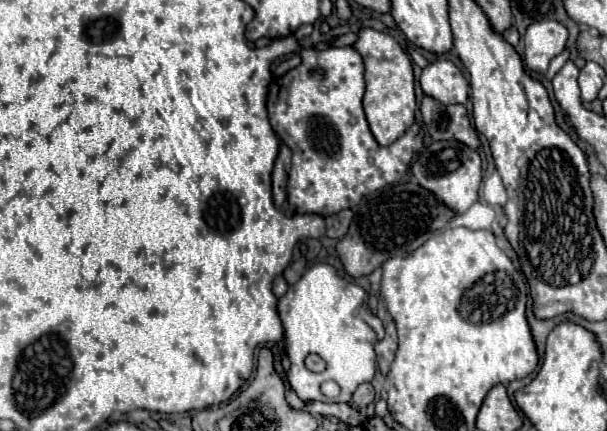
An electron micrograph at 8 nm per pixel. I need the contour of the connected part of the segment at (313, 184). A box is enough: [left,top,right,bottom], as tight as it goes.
[267,47,423,217]

